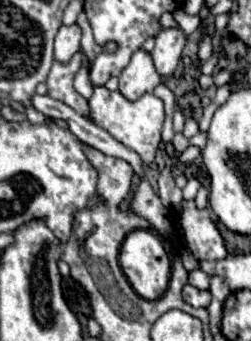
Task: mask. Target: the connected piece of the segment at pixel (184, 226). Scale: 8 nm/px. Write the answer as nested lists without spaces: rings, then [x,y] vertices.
[[[184,201],[182,203],[182,213],[178,215],[178,233],[182,235],[184,243],[188,249],[194,253],[198,261],[220,261],[226,257],[226,247],[222,241],[222,235],[218,233],[216,225],[210,219],[210,213],[206,209],[198,209],[194,201]]]

